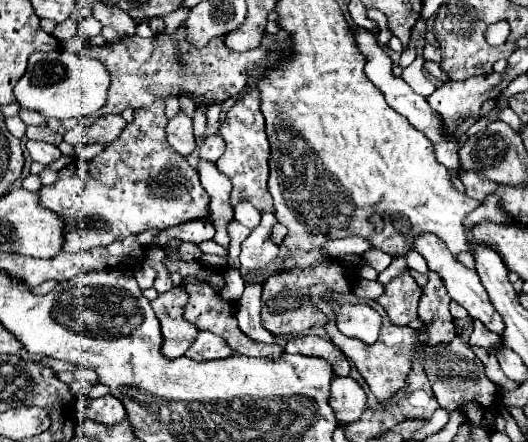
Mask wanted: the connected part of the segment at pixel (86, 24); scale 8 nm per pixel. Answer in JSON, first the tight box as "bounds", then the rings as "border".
{"bounds":[77,17,103,40],"border":[[[94,17],[81,18],[78,21],[77,34],[81,34],[85,40],[89,40],[89,38],[101,34],[101,28],[103,26]]]}

